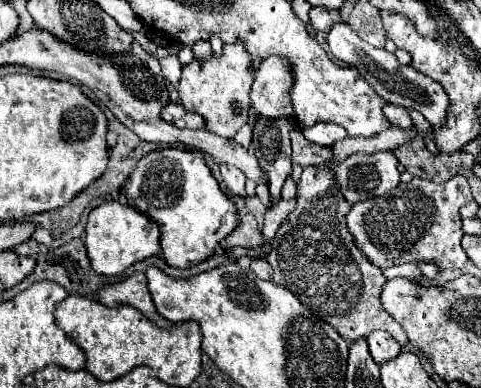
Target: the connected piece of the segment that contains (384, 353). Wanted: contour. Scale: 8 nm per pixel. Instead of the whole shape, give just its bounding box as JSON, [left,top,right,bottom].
[367,331,401,363]

